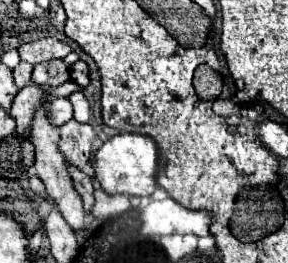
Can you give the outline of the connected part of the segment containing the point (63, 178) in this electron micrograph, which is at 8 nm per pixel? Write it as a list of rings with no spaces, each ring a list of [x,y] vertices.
[[[42,105],[42,107],[36,111],[34,123],[32,123],[32,143],[34,143],[34,147],[36,147],[36,161],[34,161],[34,165],[32,165],[32,171],[42,179],[48,197],[56,203],[56,207],[58,207],[58,211],[62,213],[62,217],[66,219],[66,223],[68,223],[74,231],[80,231],[80,229],[86,229],[88,217],[86,217],[86,211],[84,211],[84,205],[82,205],[82,197],[78,197],[78,193],[74,191],[74,187],[72,187],[72,183],[70,183],[70,175],[66,173],[66,167],[68,167],[68,165],[66,165],[62,153],[58,151],[56,141],[58,141],[58,127],[50,125],[50,121],[48,121],[46,115],[44,115],[44,105]]]

